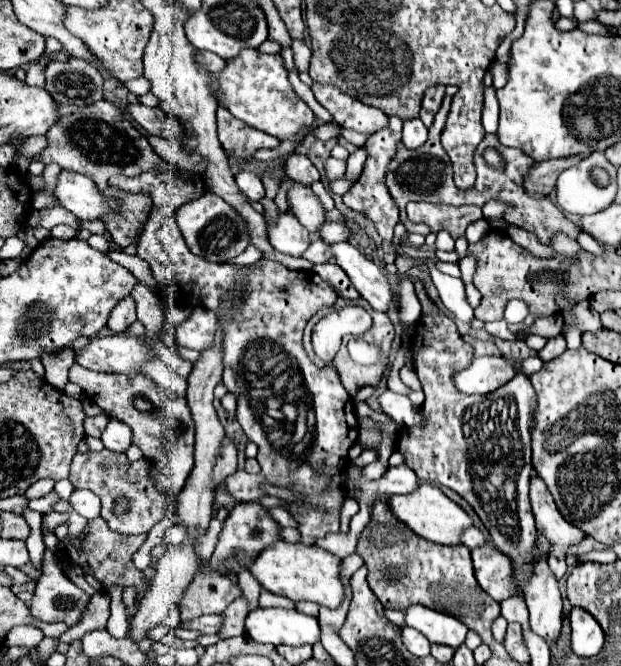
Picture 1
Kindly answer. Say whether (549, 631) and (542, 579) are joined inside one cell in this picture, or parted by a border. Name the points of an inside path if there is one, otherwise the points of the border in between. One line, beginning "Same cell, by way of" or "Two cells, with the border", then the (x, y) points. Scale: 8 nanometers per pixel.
Same cell, by way of (548, 605)

